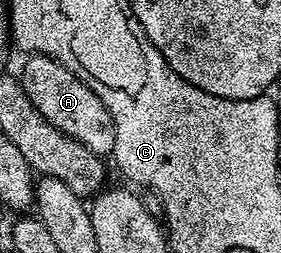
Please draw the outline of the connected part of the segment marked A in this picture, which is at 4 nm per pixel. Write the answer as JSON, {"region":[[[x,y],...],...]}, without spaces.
{"region":[[[32,54],[25,60],[28,61],[25,62],[24,69],[18,72],[18,79],[38,114],[42,114],[46,122],[58,126],[58,130],[70,134],[70,138],[82,142],[82,146],[86,146],[94,154],[102,158],[111,157],[116,127],[110,118],[110,110],[102,106],[102,98],[98,98],[98,94],[94,94],[94,90],[90,90],[90,86],[86,86],[82,78],[66,70],[66,66],[62,66],[54,58]]]}

